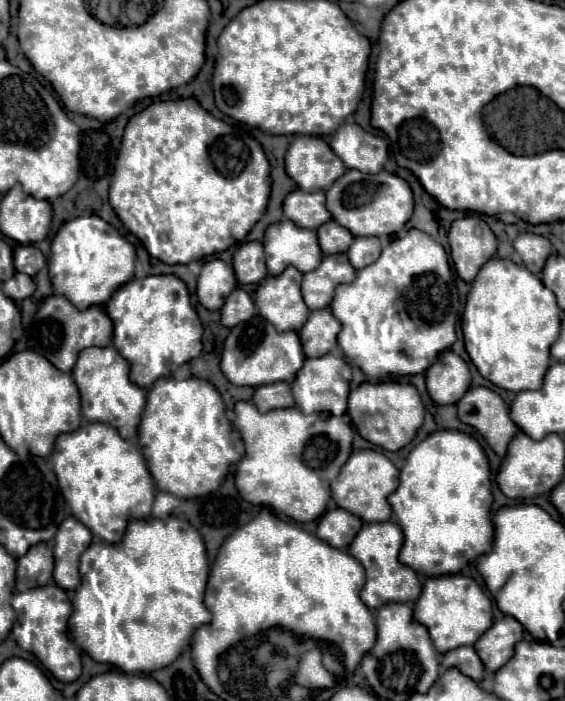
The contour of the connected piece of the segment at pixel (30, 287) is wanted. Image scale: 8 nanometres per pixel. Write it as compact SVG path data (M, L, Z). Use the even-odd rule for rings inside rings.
M15 272L7 282L1 284L1 290L5 292L5 296L9 296L15 302L21 302L25 298L29 298L35 292L35 282L31 280L31 276Z

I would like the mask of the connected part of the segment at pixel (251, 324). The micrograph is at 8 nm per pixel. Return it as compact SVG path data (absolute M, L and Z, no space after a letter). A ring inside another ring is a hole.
M253 316L247 322L231 328L231 334L225 340L221 370L229 382L235 386L261 386L273 382L293 382L297 370L301 368L305 354L301 352L301 342L297 332L277 332L273 324L269 324L261 316Z

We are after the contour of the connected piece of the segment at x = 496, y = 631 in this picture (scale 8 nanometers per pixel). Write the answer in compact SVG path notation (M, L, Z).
M505 616L495 622L489 632L481 636L481 640L477 640L475 652L481 656L481 662L489 674L495 674L513 656L513 646L523 638L523 626L519 626L521 624L513 616Z

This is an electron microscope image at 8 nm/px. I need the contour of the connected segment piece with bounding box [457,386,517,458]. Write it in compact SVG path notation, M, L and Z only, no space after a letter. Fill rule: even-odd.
M483 386L469 388L457 402L459 420L473 426L493 448L497 456L507 454L507 444L515 436L517 426L509 418L509 410L503 398Z

